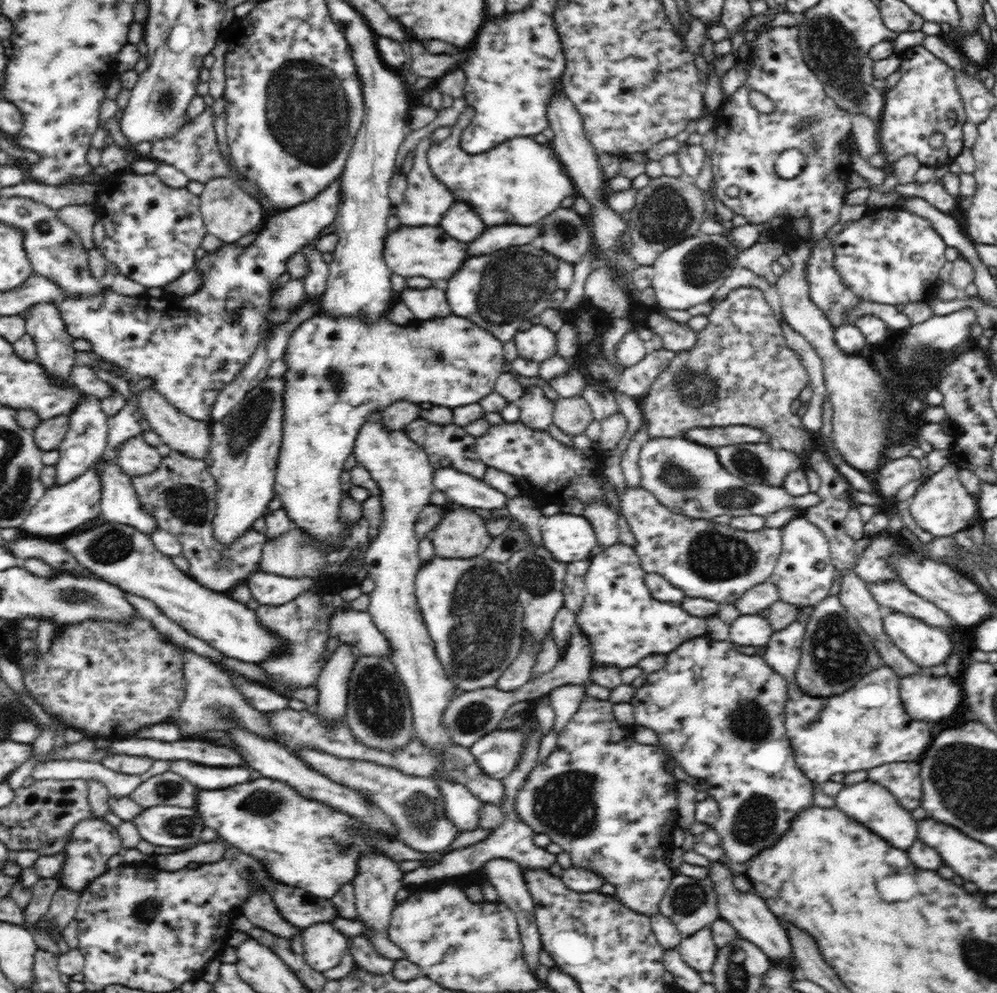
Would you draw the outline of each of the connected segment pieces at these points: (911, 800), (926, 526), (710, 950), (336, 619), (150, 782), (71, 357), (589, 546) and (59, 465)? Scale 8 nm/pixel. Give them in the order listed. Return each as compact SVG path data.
M892 762L872 768L868 771L867 780L887 788L906 810L911 811L920 807L920 770L918 762Z
M947 464L932 475L916 491L910 504L910 514L916 524L934 537L952 537L957 532L969 529L978 520L979 507L977 498L968 493L958 479L958 468Z
M709 927L694 932L688 938L683 938L677 949L688 967L702 973L711 971L719 948Z
M335 608L330 619L331 638L338 638L344 645L356 646L357 652L364 656L392 656L388 639L375 626L368 612Z
M167 771L142 782L129 794L129 797L142 808L179 806L195 809L198 792L199 789L189 780Z
M39 302L25 311L25 331L34 339L36 345L37 362L46 369L46 373L60 385L70 385L69 376L72 368L77 366L76 350L72 347L73 336L66 331L66 323L57 304L53 302Z
M561 512L545 517L540 524L544 548L558 563L588 560L597 545L596 533L584 516Z
M82 394L78 406L68 414L68 432L58 448L59 459L55 464L57 473L54 487L64 486L64 484L76 480L76 477L91 470L92 466L101 458L107 445L109 433L107 422L108 416L102 410L101 401L91 394Z

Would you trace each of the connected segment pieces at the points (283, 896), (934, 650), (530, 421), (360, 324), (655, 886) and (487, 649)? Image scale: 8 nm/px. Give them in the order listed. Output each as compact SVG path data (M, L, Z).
M278 883L272 889L271 897L280 914L296 928L331 922L337 917L331 900L317 898L302 887Z
M887 611L883 622L892 643L920 668L946 663L953 654L948 634L916 617Z
M537 385L524 390L516 405L521 410L519 420L532 429L546 431L553 423L555 402Z
M324 311L317 313L304 320L287 342L287 349L285 350L285 362L288 366L285 372L285 389L283 392L283 437L279 448L278 462L276 466L276 480L274 480L275 494L280 497L283 503L282 510L286 511L288 517L301 532L306 532L312 539L316 539L318 545L328 547L332 552L341 551L344 549L344 542L346 537L346 525L340 521L340 500L344 496L344 486L340 483L340 476L346 458L352 454L354 450L354 442L356 436L362 428L362 424L366 422L368 414L376 412L376 410L383 410L388 408L392 402L398 400L407 400L414 404L424 404L430 402L435 406L444 406L448 408L456 408L458 406L466 406L466 404L478 403L482 397L495 391L496 380L498 376L503 373L502 364L505 358L503 357L503 343L500 342L491 332L480 328L474 324L470 319L460 318L460 316L444 316L434 320L420 320L412 326L396 326L392 323L386 315L379 316L377 319L372 317L348 317L348 316L334 316Z
M586 694L580 701L580 706L577 708L575 715L557 736L552 754L548 754L546 760L540 759L539 766L536 766L536 769L524 780L524 786L518 790L514 807L516 807L516 813L518 813L520 819L526 825L530 825L535 834L548 835L552 839L552 842L559 844L566 852L572 854L572 866L598 873L598 875L604 877L605 882L614 884L616 892L614 895L624 905L638 913L650 916L660 913L660 901L673 877L671 868L664 866L665 860L664 856L662 856L662 848L670 848L670 844L673 844L673 840L670 840L670 838L672 838L673 830L677 828L676 820L679 819L679 811L678 789L676 786L678 781L674 777L673 772L667 768L666 756L662 746L637 743L633 735L626 734L624 726L618 724L618 721L614 719L612 706L613 704L608 700L598 700Z
M435 556L430 563L420 566L416 573L415 589L415 595L417 603L419 604L419 609L421 610L422 618L424 619L424 625L426 625L428 633L430 633L430 639L432 639L434 643L437 657L444 667L446 676L452 679L452 684L455 688L458 688L458 692L470 692L480 688L496 687L498 678L500 678L502 673L510 668L510 664L518 658L520 648L522 648L522 638L524 634L524 628L522 627L524 611L519 601L519 587L512 574L510 574L510 571L508 571L506 564L488 562L482 558L482 556L476 556L472 559L442 559Z

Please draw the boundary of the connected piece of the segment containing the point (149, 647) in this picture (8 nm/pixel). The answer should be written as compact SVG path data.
M137 615L128 623L85 620L78 625L57 627L49 652L38 652L34 668L25 670L23 658L19 664L24 687L45 712L89 738L107 738L114 742L134 736L142 727L157 726L177 714L186 696L182 653L179 645L164 641L149 620Z

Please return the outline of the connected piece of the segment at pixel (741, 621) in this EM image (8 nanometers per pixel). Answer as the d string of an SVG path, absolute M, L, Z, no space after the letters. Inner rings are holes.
M742 614L730 625L730 640L740 646L765 646L772 638L772 627L760 614Z

